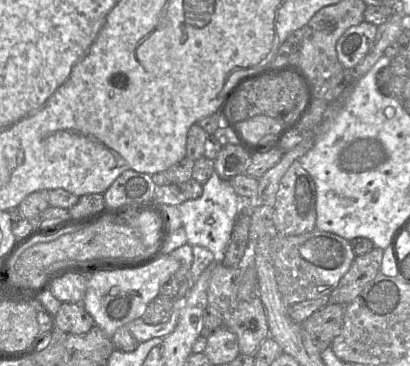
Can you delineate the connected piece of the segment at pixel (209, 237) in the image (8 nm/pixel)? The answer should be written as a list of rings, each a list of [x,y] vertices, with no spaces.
[[[216,171],[203,185],[203,193],[197,199],[187,199],[178,208],[182,226],[191,246],[203,246],[215,255],[217,263],[223,263],[225,250],[230,242],[237,215],[241,211],[242,199],[234,191],[229,181],[222,179]]]

